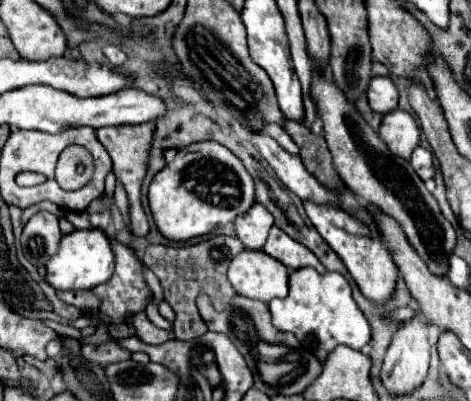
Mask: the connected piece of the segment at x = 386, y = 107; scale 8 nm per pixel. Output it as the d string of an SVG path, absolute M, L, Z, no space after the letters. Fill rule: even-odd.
M373 77L371 85L367 89L367 101L369 107L381 115L397 109L399 91L397 85L389 77Z

